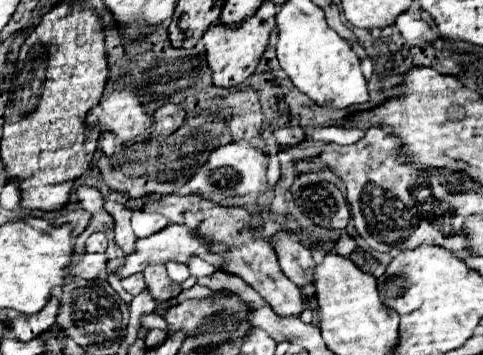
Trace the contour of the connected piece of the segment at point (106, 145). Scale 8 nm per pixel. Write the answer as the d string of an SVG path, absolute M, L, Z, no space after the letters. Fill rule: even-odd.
M110 132L102 133L98 144L98 148L107 156L112 156L117 150L115 135Z

